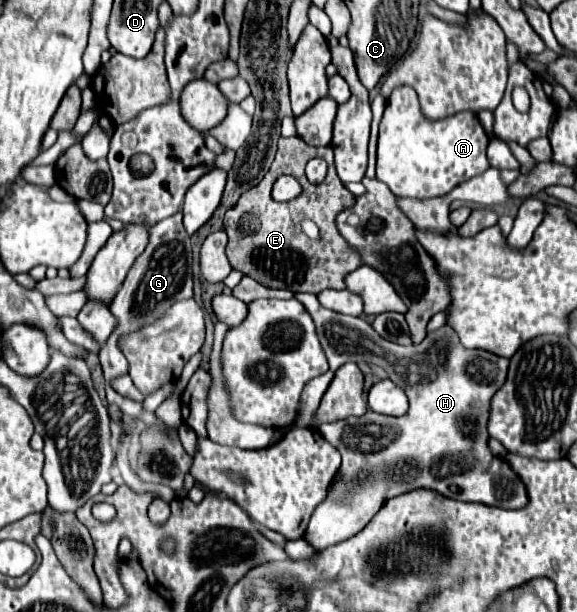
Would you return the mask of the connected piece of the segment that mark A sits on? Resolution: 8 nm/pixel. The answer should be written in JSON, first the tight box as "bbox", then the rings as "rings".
{"bbox":[376,86,490,198],"rings":[[[410,86],[392,90],[378,138],[376,178],[402,198],[436,198],[446,196],[458,184],[486,172],[490,168],[486,148],[488,134],[484,132],[476,112],[458,112],[450,118],[430,122],[422,116],[418,95]]]}

